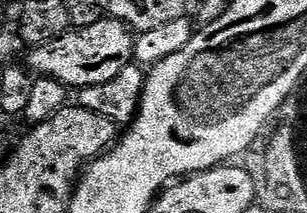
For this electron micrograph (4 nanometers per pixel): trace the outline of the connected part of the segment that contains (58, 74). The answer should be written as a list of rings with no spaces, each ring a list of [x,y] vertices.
[[[103,18],[95,26],[74,28],[46,44],[36,45],[27,61],[28,67],[38,77],[58,80],[69,90],[80,90],[87,86],[99,86],[99,82],[111,82],[119,70],[134,63],[134,33],[126,24],[112,18]]]

